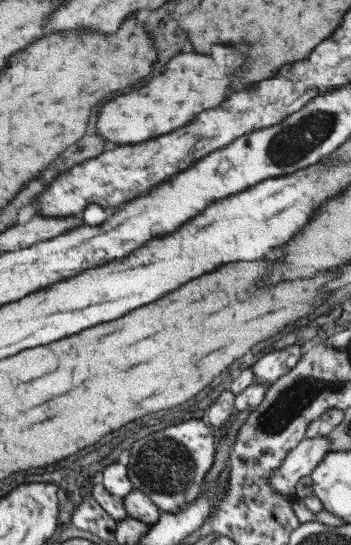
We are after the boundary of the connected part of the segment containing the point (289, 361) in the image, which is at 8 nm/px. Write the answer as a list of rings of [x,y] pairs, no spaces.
[[[290,345],[282,347],[276,351],[265,353],[255,364],[251,364],[254,372],[254,382],[265,383],[275,382],[282,374],[290,368],[294,368],[295,363],[300,359],[300,345]]]

